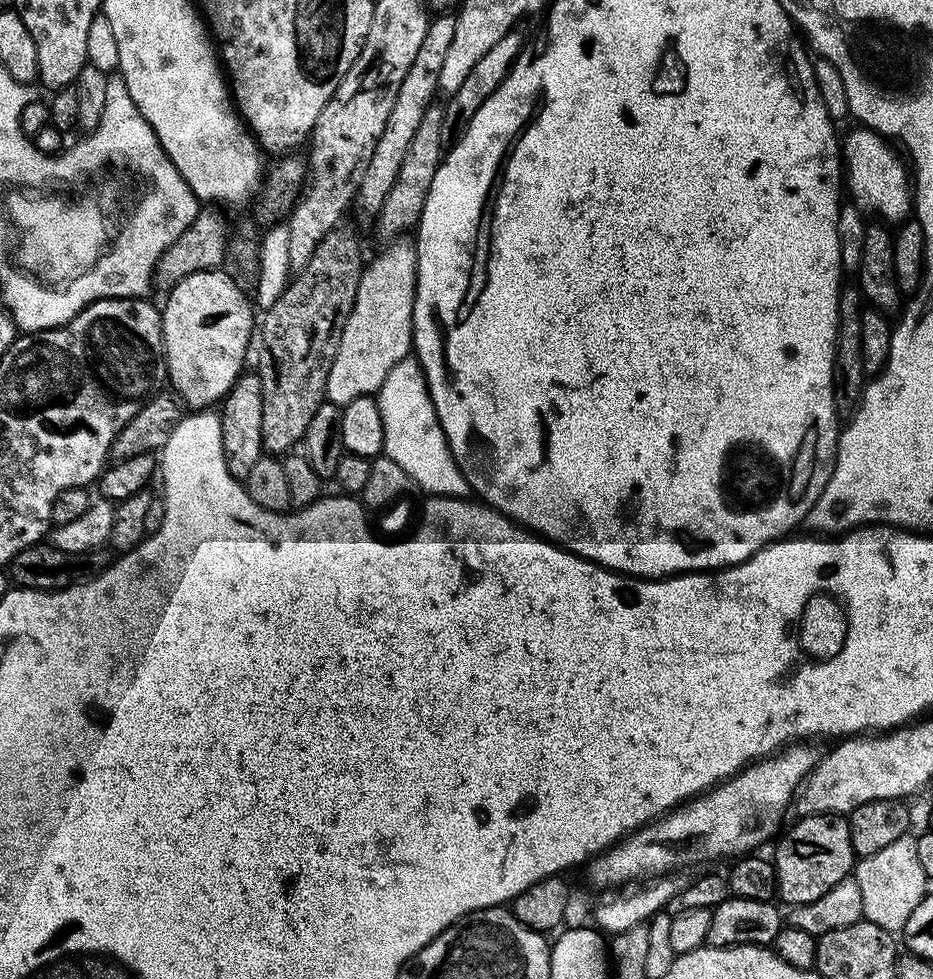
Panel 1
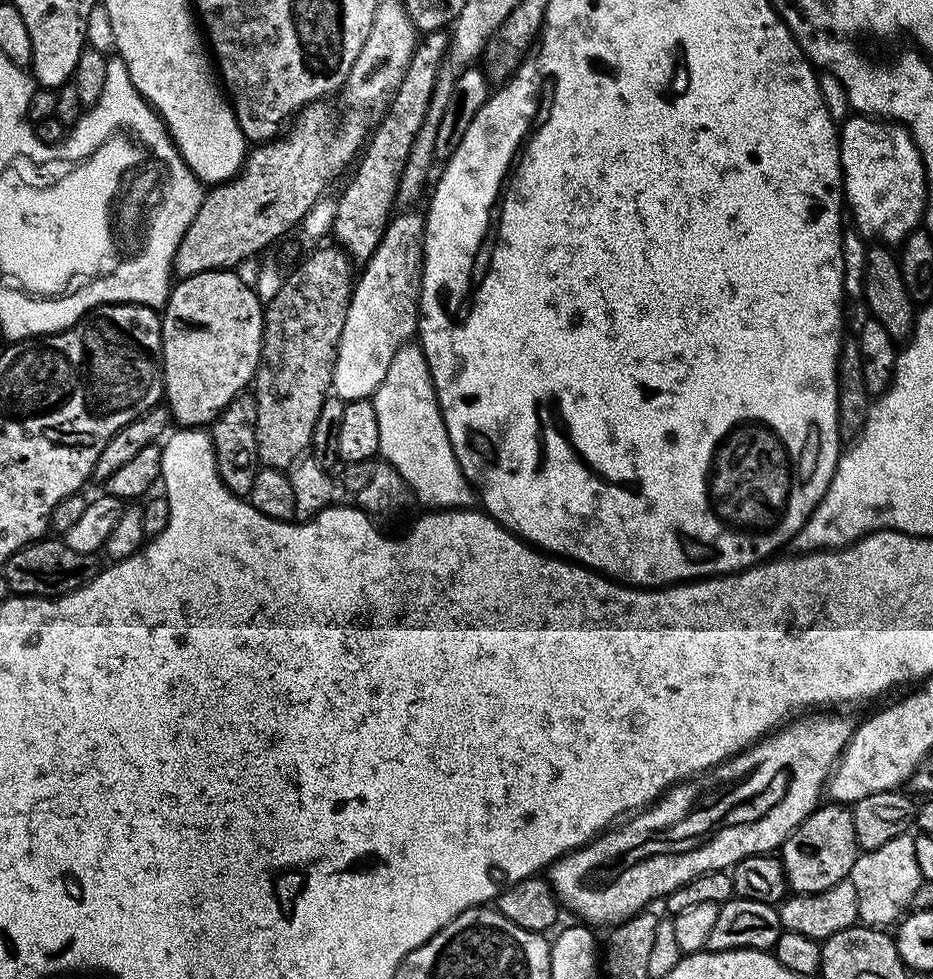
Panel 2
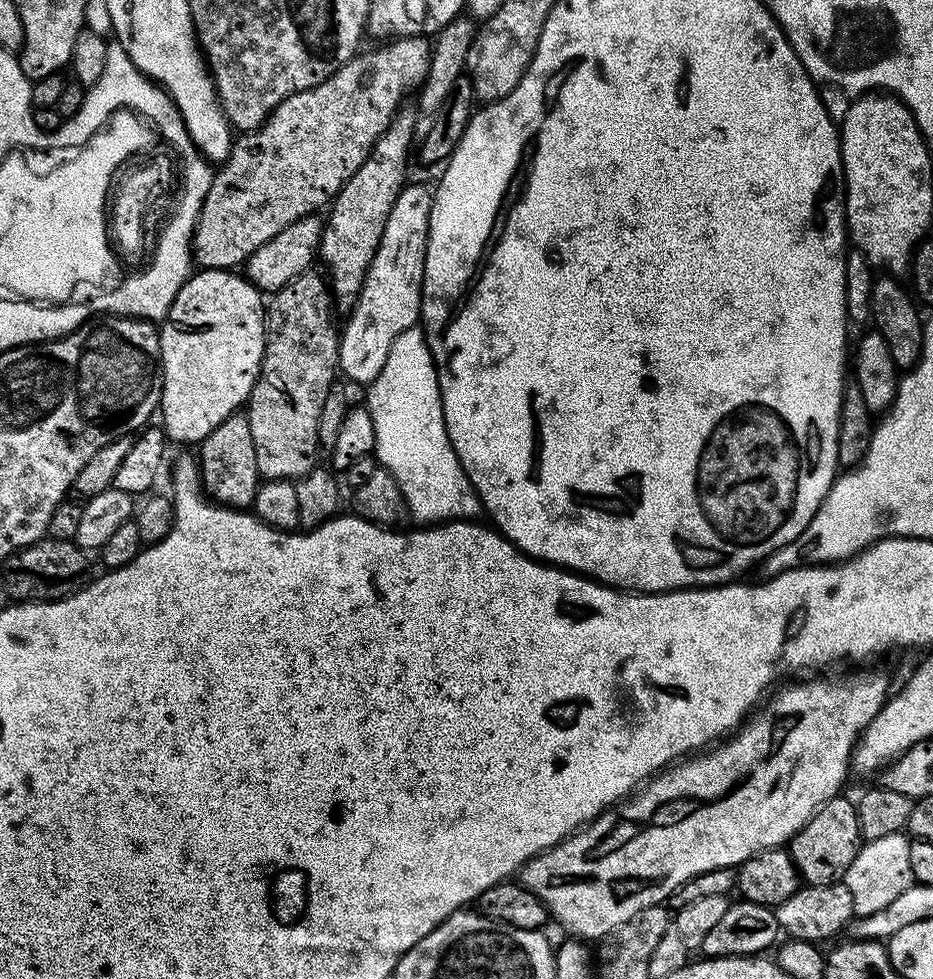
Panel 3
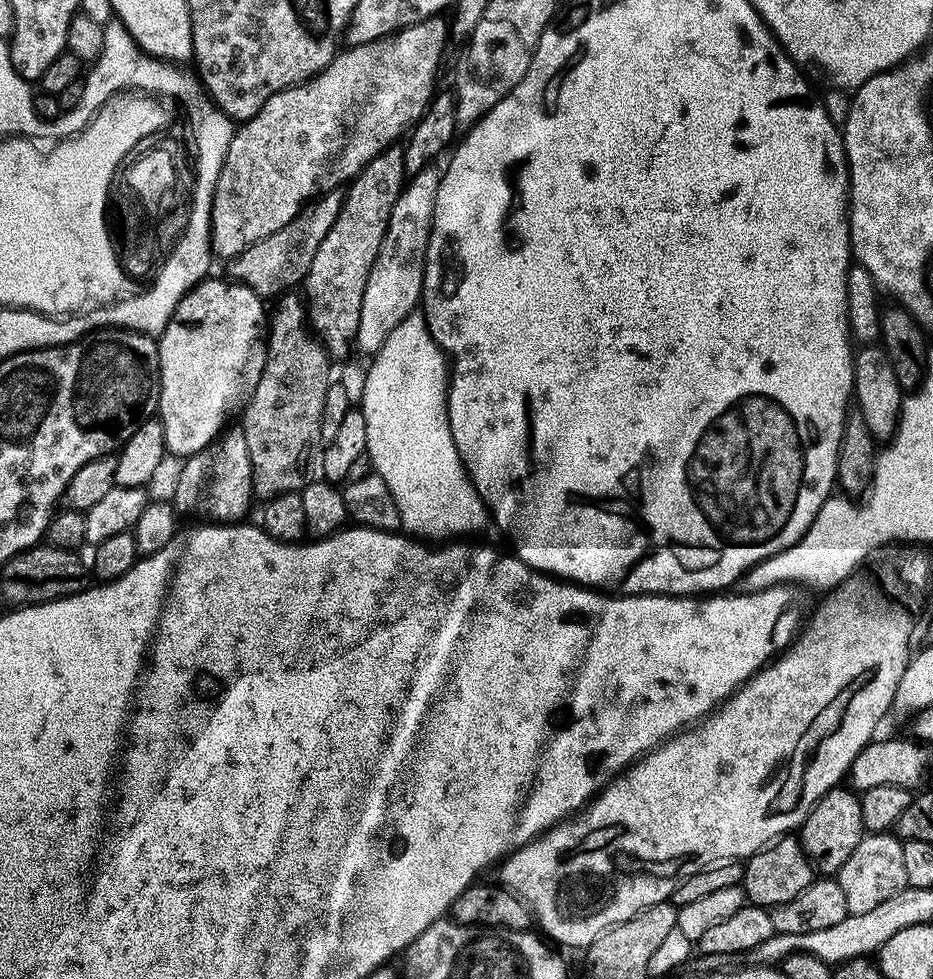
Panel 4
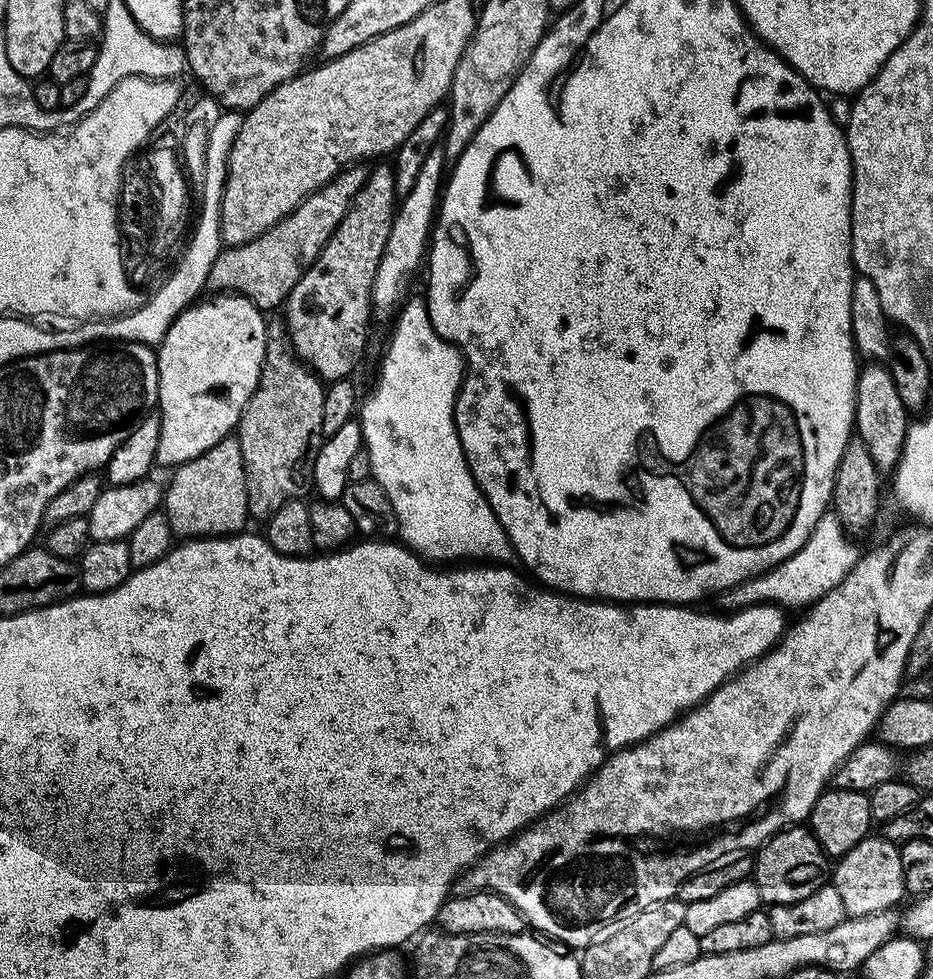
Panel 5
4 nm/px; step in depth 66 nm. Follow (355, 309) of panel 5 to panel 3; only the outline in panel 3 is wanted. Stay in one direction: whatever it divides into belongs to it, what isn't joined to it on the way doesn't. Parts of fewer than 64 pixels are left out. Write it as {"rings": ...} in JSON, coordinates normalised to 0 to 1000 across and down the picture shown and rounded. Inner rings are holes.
{"rings":[[[430,108],[420,118],[420,124],[409,133],[405,145],[401,145],[399,156],[375,178],[367,190],[347,225],[347,238],[343,241],[342,265],[352,273],[349,285],[361,320],[376,320],[390,291],[397,268],[409,247],[409,235],[414,235],[414,223],[433,191],[437,180],[437,158],[443,158],[446,143],[446,110]]]}

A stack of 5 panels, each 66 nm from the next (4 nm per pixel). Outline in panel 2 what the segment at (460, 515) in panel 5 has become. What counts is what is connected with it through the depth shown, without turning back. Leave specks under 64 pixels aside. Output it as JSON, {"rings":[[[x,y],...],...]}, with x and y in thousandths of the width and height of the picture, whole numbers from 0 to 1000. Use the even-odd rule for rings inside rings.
{"rings":[[[438,349],[429,354],[418,370],[418,378],[414,378],[409,394],[405,394],[397,408],[401,423],[405,423],[406,465],[435,488],[438,504],[463,521],[507,518],[506,493],[495,484],[491,468],[487,468],[459,371],[449,350]]]}

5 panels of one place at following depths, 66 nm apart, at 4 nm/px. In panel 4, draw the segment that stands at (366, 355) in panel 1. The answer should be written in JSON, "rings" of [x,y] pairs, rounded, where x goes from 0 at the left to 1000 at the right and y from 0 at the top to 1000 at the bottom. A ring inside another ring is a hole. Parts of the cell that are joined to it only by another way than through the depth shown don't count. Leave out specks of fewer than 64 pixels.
{"rings":[[[460,170],[448,174],[448,178],[437,180],[427,198],[427,206],[422,206],[422,215],[418,215],[418,227],[414,231],[414,243],[409,243],[409,252],[405,255],[405,264],[401,264],[401,272],[397,272],[397,284],[392,288],[392,296],[388,300],[388,321],[384,321],[384,339],[380,354],[393,362],[402,362],[414,349],[418,337],[441,319],[447,318],[454,301],[454,269],[459,263],[459,248],[463,238],[463,224],[467,199],[472,189],[473,173]]]}

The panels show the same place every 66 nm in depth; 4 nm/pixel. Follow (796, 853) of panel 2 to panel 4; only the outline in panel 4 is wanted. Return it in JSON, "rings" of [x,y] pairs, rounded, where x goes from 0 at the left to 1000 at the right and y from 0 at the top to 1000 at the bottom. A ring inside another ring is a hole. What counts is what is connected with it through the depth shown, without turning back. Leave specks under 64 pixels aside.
{"rings":[[[897,803],[889,807],[868,827],[868,831],[855,847],[857,862],[869,878],[871,888],[879,893],[899,892],[907,876],[915,872],[920,860],[927,853],[922,814],[909,803]]]}

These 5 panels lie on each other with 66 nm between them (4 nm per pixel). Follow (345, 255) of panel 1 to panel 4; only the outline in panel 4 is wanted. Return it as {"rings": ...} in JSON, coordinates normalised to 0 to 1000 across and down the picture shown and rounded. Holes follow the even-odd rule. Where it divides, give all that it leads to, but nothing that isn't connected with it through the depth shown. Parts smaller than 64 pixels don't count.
{"rings":[[[310,296],[295,307],[296,316],[290,316],[289,326],[285,331],[285,354],[283,358],[283,377],[281,378],[281,386],[277,386],[277,394],[272,394],[270,403],[266,407],[266,412],[260,414],[262,430],[256,430],[256,437],[264,443],[264,457],[268,459],[268,476],[270,477],[270,502],[280,512],[293,511],[298,505],[307,505],[308,503],[322,503],[341,486],[341,471],[345,466],[345,411],[347,403],[354,391],[352,385],[352,371],[354,365],[347,352],[339,346],[333,334],[328,306],[325,301],[318,300],[316,297]]]}

